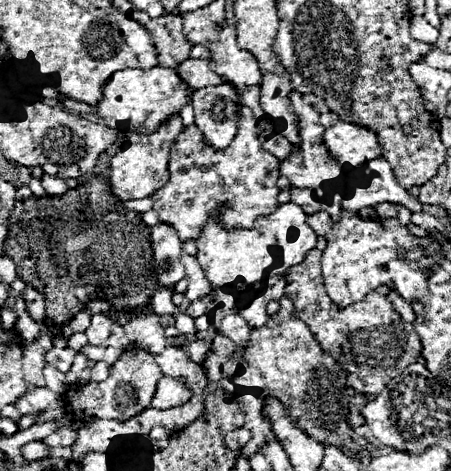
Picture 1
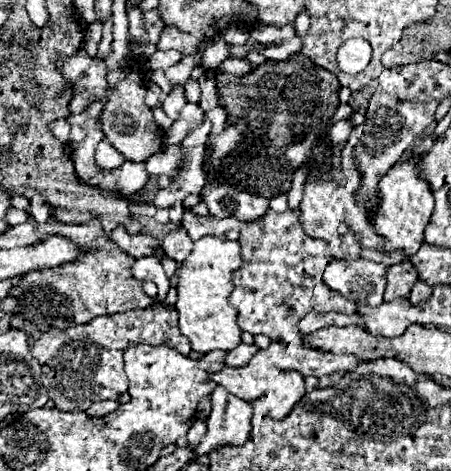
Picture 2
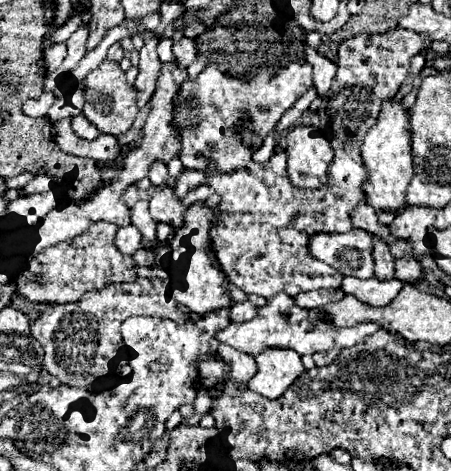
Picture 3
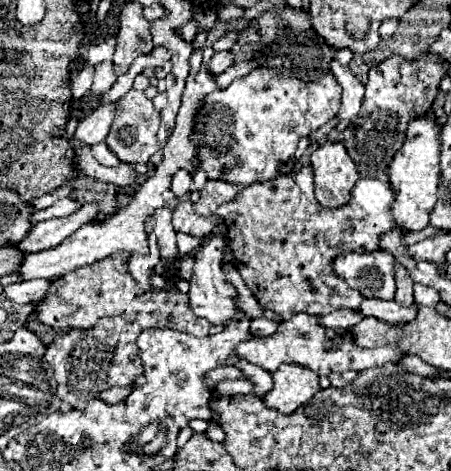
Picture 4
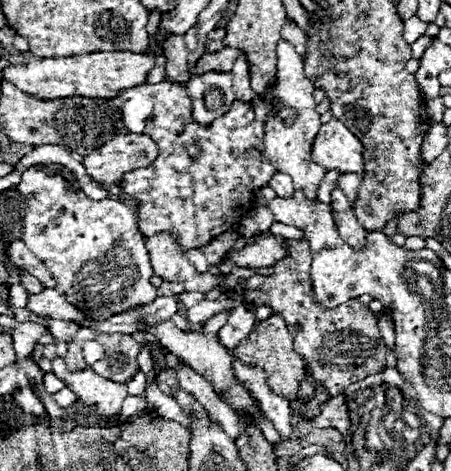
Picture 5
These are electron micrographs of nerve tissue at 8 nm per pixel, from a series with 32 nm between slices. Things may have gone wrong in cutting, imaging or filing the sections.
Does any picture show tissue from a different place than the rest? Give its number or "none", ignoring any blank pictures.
none

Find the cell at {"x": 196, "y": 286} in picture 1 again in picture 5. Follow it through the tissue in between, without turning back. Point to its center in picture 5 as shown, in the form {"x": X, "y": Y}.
{"x": 201, "y": 185}

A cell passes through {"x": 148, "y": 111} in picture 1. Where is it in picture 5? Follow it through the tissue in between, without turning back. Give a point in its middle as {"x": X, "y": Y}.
{"x": 98, "y": 75}

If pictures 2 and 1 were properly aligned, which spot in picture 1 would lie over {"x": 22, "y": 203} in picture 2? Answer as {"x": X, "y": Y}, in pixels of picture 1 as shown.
{"x": 240, "y": 457}

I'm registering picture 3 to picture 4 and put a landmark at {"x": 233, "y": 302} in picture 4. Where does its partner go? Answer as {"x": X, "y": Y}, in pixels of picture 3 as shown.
{"x": 215, "y": 286}

